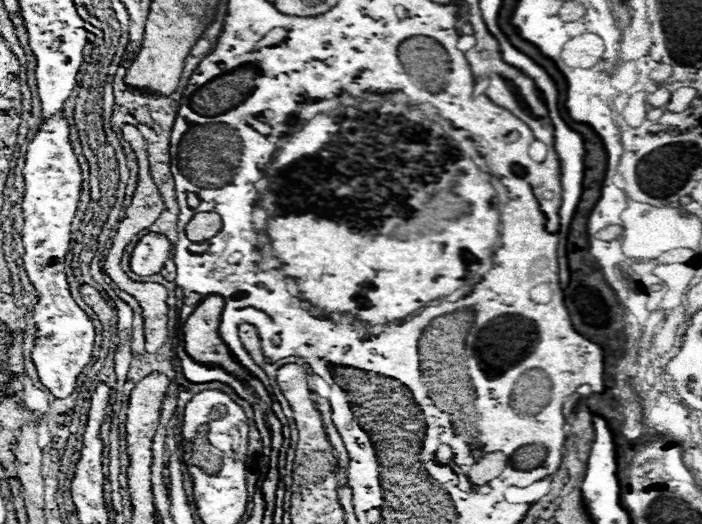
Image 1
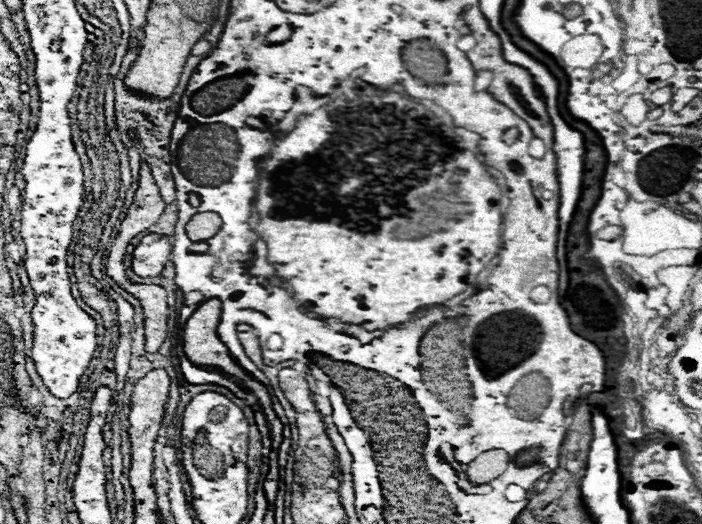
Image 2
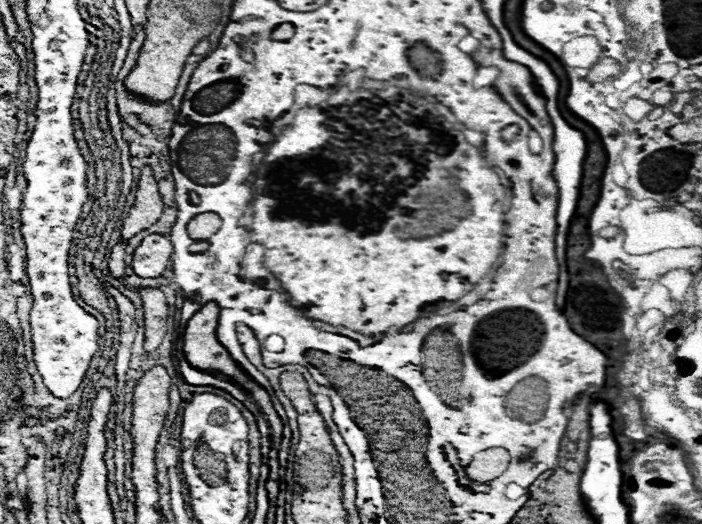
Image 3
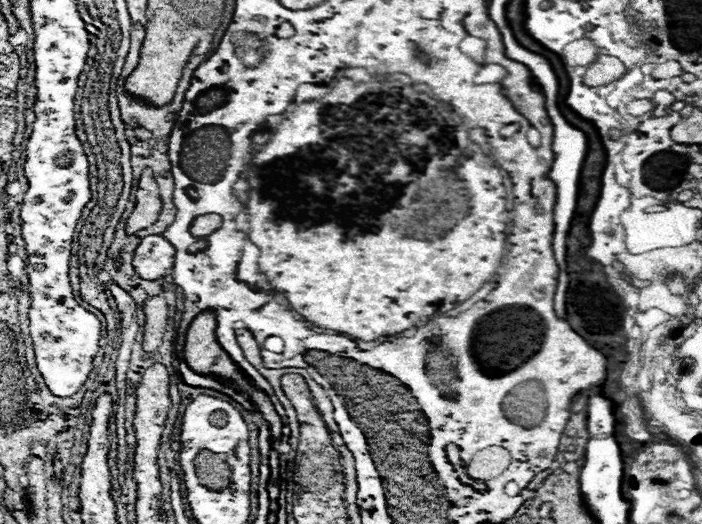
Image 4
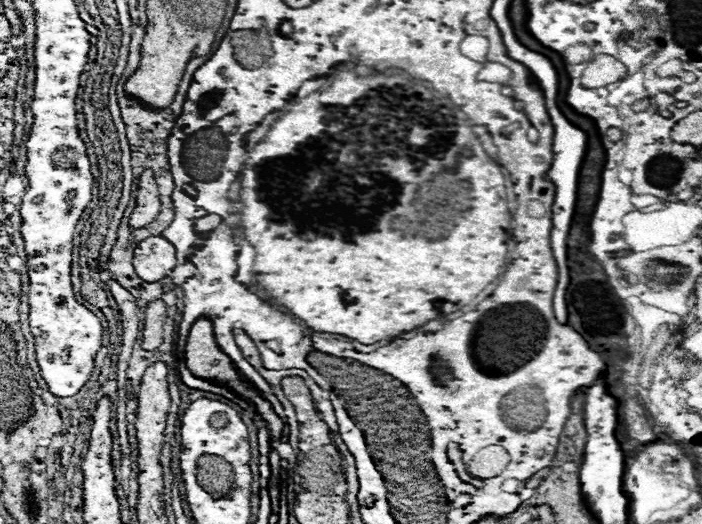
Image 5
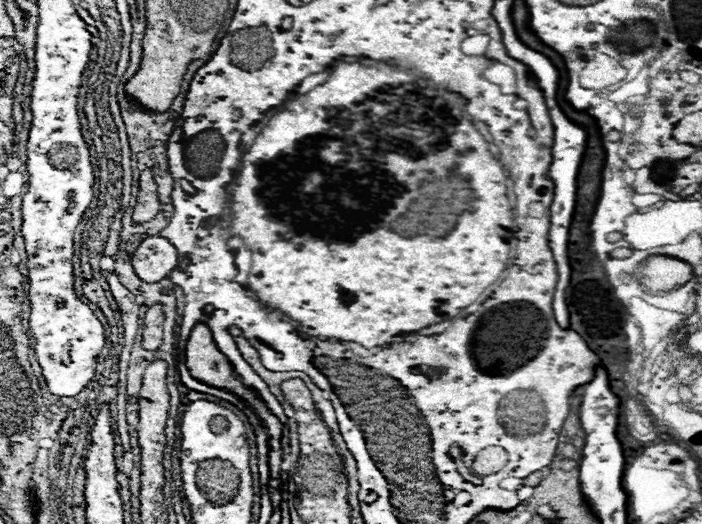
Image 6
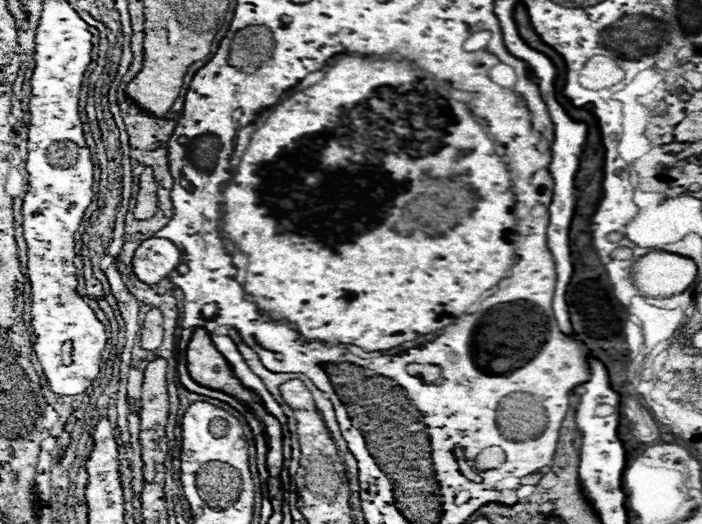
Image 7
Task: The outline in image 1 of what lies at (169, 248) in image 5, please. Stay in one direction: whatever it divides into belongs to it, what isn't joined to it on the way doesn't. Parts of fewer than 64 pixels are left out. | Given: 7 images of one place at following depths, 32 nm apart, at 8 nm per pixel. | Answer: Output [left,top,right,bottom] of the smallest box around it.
[130,232,170,276]

